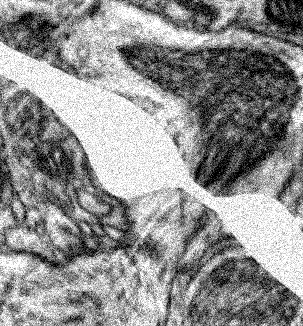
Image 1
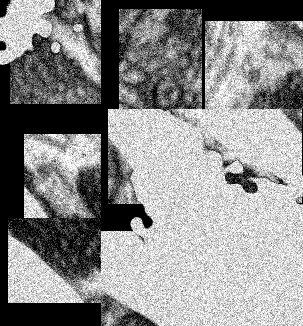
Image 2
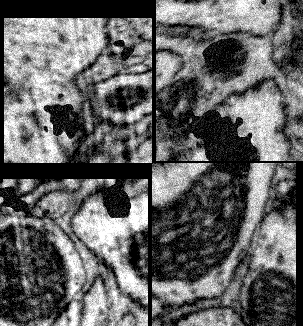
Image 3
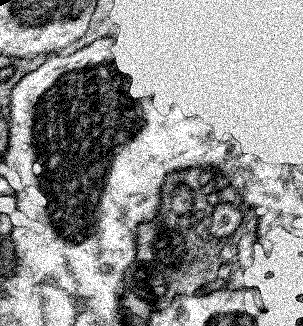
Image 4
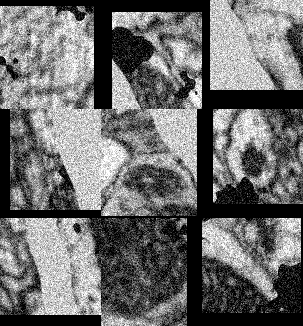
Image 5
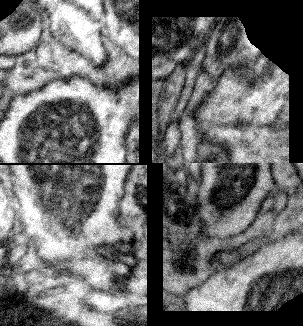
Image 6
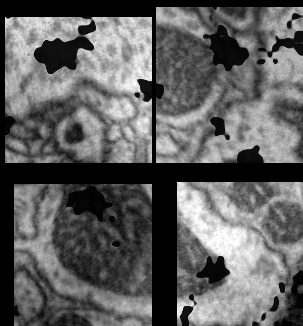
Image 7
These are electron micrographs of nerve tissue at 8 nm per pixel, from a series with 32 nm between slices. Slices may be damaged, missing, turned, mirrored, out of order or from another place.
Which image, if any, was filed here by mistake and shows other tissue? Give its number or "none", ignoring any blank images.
none

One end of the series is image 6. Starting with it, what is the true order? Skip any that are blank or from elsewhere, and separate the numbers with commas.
6, 3, 5, 7, 1, 4, 2

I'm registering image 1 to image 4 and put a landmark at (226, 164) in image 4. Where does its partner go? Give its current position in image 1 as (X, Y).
(118, 251)

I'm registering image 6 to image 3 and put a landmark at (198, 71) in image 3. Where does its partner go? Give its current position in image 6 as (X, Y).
(194, 239)

